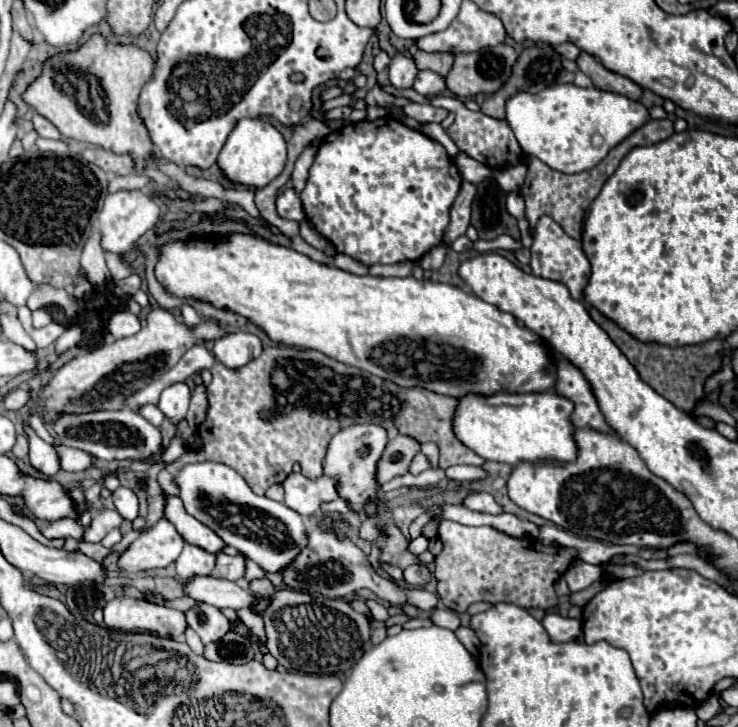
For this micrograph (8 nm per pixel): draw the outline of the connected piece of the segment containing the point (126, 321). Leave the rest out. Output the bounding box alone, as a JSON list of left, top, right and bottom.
[108,310,141,339]

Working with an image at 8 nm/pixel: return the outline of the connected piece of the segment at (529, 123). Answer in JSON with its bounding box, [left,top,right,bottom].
[507,83,649,173]

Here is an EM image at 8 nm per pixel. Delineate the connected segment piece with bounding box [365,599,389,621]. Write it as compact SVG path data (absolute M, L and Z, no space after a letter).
M367 599L365 603L367 603L373 619L377 619L377 621L387 621L389 613L387 613L387 609L385 609L381 603L377 603L377 601L373 601L373 599Z

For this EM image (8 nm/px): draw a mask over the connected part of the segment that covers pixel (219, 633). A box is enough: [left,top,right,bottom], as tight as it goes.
[185,603,231,643]

